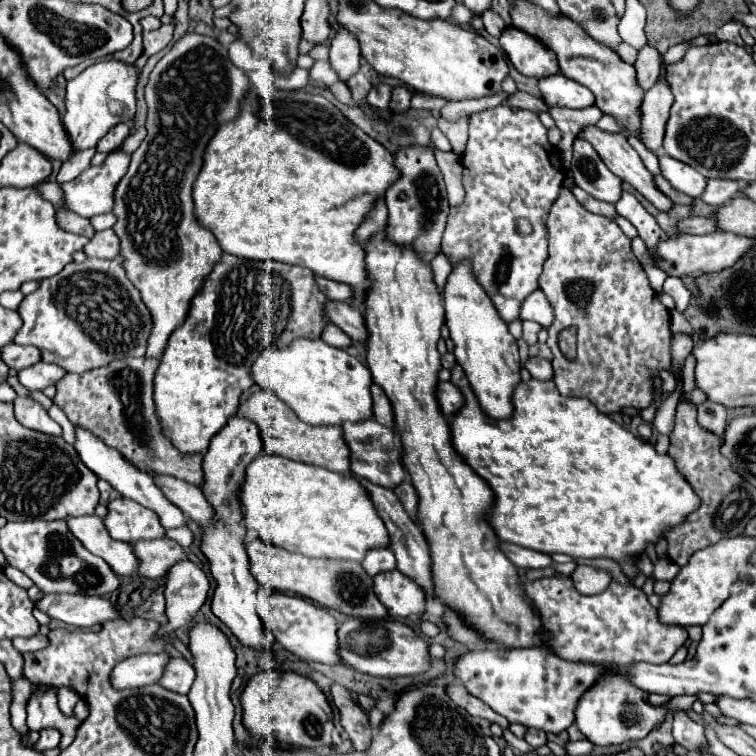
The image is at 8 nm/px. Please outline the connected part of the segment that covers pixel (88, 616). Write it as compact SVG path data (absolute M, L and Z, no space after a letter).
M43 594L35 602L35 608L55 620L79 628L91 628L117 618L117 610L107 598L83 594Z

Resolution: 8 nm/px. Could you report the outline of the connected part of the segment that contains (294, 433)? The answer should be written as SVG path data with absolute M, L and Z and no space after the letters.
M261 388L253 390L239 406L237 410L241 416L253 420L259 424L261 428L261 438L263 438L263 446L269 454L275 456L283 456L295 462L305 462L305 464L313 464L313 466L321 466L339 474L349 474L349 448L343 440L343 428L341 426L311 426L311 424L303 424L303 420L299 420L291 408L287 408L287 404L283 404L283 400L279 400L277 396L263 392Z

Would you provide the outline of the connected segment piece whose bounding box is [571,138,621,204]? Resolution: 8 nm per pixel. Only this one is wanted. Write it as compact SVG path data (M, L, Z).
M577 138L573 144L573 160L571 160L573 180L579 188L587 190L591 196L615 204L621 196L621 180L615 178L613 172L607 170L599 154L587 140Z

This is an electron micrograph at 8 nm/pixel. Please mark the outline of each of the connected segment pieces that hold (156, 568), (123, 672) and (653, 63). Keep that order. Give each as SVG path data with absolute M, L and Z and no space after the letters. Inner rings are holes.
M169 538L135 542L133 548L141 560L139 572L145 578L161 578L177 564L177 560L187 560L187 552L183 550L183 546Z
M169 652L131 656L113 668L111 684L121 690L155 684L159 676L163 676L163 668L167 666L167 660L171 660Z
M645 44L639 50L635 70L637 70L637 80L643 90L649 90L651 84L655 84L655 80L659 78L659 72L661 72L661 64L663 64L663 56L649 44Z

